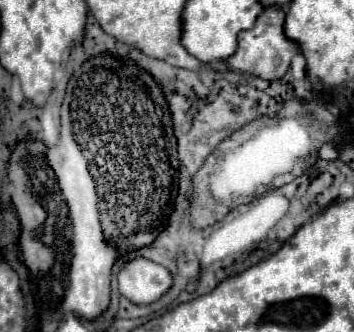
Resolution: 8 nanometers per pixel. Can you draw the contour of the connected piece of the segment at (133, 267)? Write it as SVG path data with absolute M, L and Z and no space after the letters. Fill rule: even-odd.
M142 256L130 258L118 272L120 294L134 304L156 302L172 284L170 272Z

